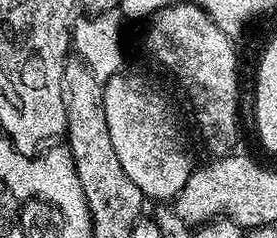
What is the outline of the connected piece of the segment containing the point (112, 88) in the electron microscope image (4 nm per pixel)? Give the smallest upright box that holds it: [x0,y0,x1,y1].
[102,72,191,200]

